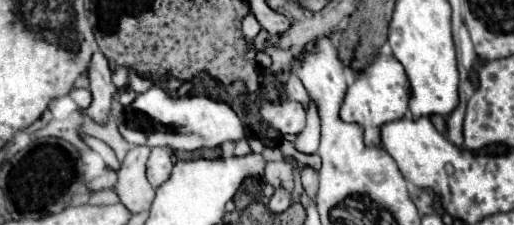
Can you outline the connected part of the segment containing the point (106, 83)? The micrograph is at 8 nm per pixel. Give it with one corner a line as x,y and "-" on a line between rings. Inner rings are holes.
101,51
93,53
91,65
87,69
87,77
89,77
89,91
93,93
93,103
85,113
97,123
105,123
111,103
117,97
117,89
111,83
111,69

